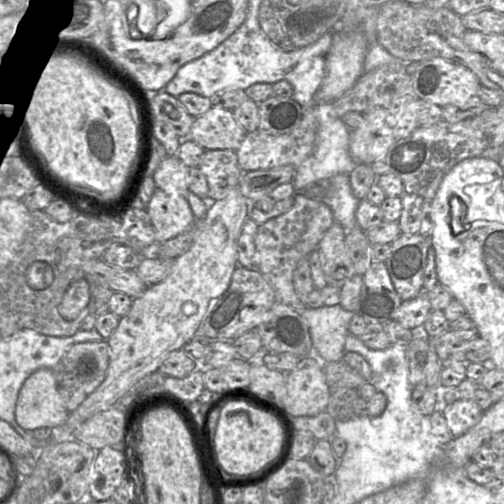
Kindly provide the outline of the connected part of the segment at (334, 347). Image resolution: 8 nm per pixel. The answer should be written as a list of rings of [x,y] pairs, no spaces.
[[[340,305],[303,311],[301,316],[309,328],[314,355],[323,363],[343,360],[349,325],[355,315]]]

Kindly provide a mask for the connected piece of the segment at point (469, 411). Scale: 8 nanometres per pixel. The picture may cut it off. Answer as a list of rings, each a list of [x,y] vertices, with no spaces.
[[[458,400],[442,405],[440,409],[454,437],[459,437],[475,426],[483,413],[481,408],[472,400]]]

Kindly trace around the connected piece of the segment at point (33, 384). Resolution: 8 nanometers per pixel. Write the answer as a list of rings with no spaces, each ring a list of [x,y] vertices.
[[[39,369],[24,382],[15,410],[16,420],[23,429],[58,427],[66,423],[69,415],[53,369]]]

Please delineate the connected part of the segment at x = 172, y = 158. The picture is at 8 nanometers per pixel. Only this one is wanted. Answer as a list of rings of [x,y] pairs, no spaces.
[[[169,155],[161,161],[152,176],[156,187],[186,198],[190,192],[188,189],[188,168],[175,155]]]

